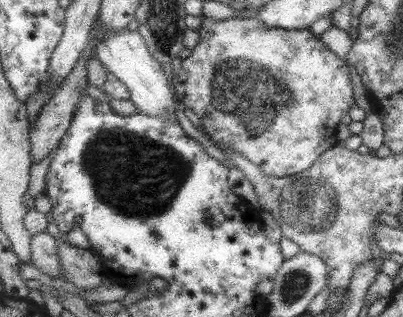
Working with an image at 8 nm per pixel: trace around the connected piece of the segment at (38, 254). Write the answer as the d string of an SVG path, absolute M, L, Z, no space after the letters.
M40 232L32 235L32 264L43 274L56 279L62 273L60 269L60 258L58 255L58 244L48 232Z

